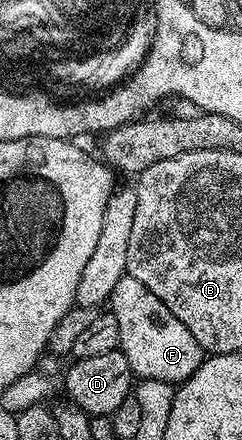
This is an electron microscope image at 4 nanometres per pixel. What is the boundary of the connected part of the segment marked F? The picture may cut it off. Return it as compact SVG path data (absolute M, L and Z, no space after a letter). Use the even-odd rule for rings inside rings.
M127 273L119 277L108 306L115 321L119 321L119 350L127 357L127 365L131 365L138 380L154 379L179 385L187 381L206 358L206 351L195 337L191 337L187 325L183 325L183 321L179 321L179 317L175 317L175 313L171 313L171 309L143 285L143 281L135 281L135 277Z

